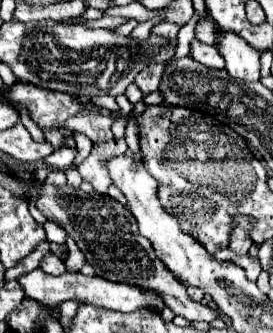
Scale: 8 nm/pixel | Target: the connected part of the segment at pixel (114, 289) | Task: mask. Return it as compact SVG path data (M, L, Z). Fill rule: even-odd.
M36 268L28 274L18 276L16 282L22 286L22 290L28 298L38 300L48 306L60 306L64 300L78 300L78 302L86 302L86 304L94 304L94 306L112 308L118 312L132 312L138 308L150 308L150 310L160 312L164 308L164 302L160 302L160 298L156 298L156 294L144 294L144 290L136 290L136 286L108 282L100 276L88 278L88 276L82 276L80 272L76 272L76 274L64 272L62 276L50 276L50 274L44 274L40 268Z

